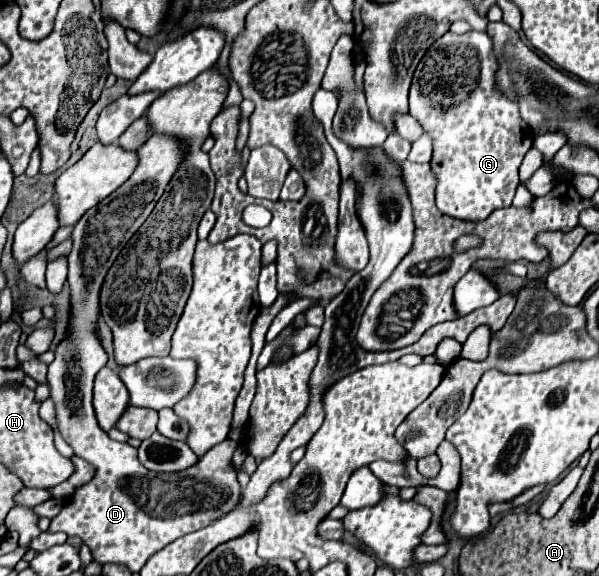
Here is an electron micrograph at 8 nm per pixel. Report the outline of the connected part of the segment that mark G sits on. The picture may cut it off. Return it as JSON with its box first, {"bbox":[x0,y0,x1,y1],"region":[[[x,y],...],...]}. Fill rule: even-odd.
{"bbox":[409,32,533,220],"region":[[[447,32],[435,44],[431,44],[413,74],[409,92],[409,114],[419,118],[425,134],[429,134],[433,140],[431,170],[437,176],[435,202],[437,208],[451,218],[481,220],[497,208],[511,206],[511,200],[519,186],[517,170],[527,150],[533,146],[533,130],[521,118],[517,104],[509,102],[495,88],[495,64],[497,60],[487,32]]]}

